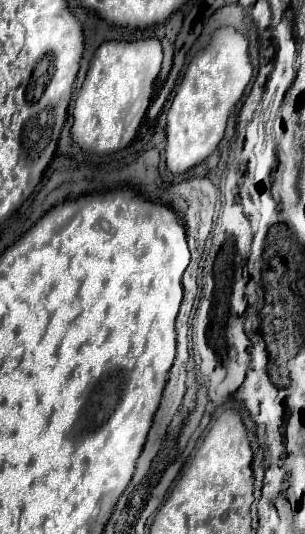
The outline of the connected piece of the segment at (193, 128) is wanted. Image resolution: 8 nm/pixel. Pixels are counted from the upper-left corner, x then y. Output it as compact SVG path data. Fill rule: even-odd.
M232 26L218 28L212 34L210 44L188 64L168 110L166 166L170 172L186 172L204 162L216 150L224 136L226 120L242 98L250 78L252 64L248 58L248 36Z

